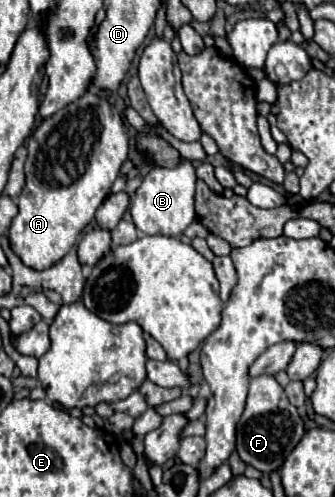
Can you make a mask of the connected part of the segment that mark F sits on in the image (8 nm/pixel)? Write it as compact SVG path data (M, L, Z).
M258 375L250 383L244 413L236 425L236 451L246 465L260 469L262 473L278 471L290 451L304 435L304 421L296 407L290 405L284 389L272 375Z

